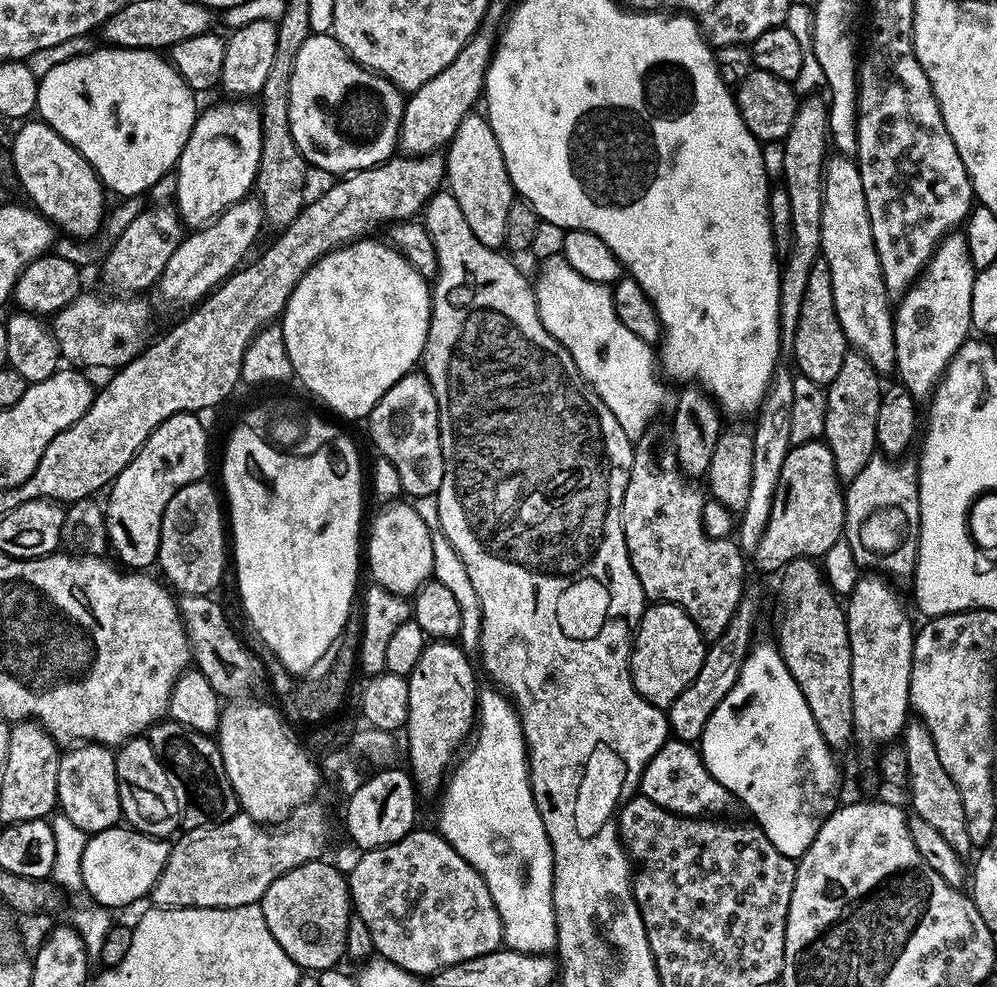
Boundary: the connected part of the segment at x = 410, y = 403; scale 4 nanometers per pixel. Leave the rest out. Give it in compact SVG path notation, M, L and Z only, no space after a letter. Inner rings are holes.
M413 370L394 382L394 386L390 386L374 406L371 416L367 417L367 424L379 455L394 462L394 470L398 470L398 478L402 478L404 492L412 498L435 496L444 477L440 407L423 371Z

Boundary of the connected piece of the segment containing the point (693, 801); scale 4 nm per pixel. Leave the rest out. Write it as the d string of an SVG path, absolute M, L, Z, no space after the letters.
M670 738L656 751L654 758L648 760L648 765L642 770L638 792L675 816L720 818L734 804L732 793L726 791L706 770L699 751L689 741L675 738Z

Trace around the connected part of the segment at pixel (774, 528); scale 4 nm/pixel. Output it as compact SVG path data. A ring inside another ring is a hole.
M823 439L794 444L786 454L786 462L782 462L782 474L778 476L778 486L774 490L770 518L754 553L757 566L764 572L776 574L792 560L823 558L826 550L843 537L845 518L844 488L834 466L834 454L830 454L830 446Z

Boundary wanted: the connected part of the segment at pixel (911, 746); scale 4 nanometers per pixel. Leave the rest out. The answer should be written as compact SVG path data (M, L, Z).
M923 722L905 724L902 733L902 747L906 750L909 767L909 782L906 793L912 799L911 811L926 822L926 826L934 826L946 842L958 854L973 851L970 834L966 831L966 806L962 806L962 794L958 794L958 786L954 786L954 778L946 774L946 766L942 766L942 758L938 758L938 750L934 746L934 738Z

